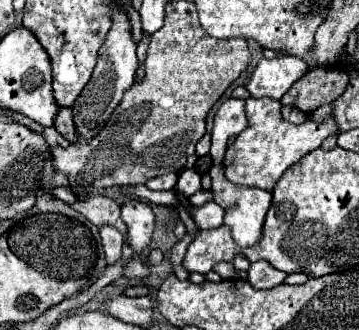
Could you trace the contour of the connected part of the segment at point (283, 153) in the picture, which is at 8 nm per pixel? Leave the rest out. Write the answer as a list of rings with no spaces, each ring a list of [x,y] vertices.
[[[268,97],[246,99],[246,115],[248,115],[248,127],[236,137],[232,145],[228,145],[222,161],[226,179],[244,187],[272,191],[276,181],[290,165],[300,161],[306,153],[318,149],[328,135],[336,135],[336,123],[330,117],[320,125],[310,119],[304,121],[302,125],[292,125],[284,121],[280,115],[280,103]]]

